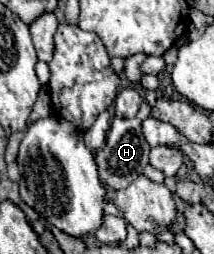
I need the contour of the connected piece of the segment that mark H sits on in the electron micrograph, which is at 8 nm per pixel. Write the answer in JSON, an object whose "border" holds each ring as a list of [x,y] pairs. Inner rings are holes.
{"border":[[[139,109],[139,115],[135,115],[133,119],[119,119],[115,117],[109,133],[107,133],[107,141],[105,147],[101,147],[95,153],[95,161],[99,167],[99,177],[103,181],[103,185],[111,187],[111,189],[123,189],[127,185],[131,185],[131,179],[137,179],[139,175],[143,175],[143,169],[149,163],[149,143],[145,141],[141,123],[143,119],[147,119],[151,113],[151,109]]]}

